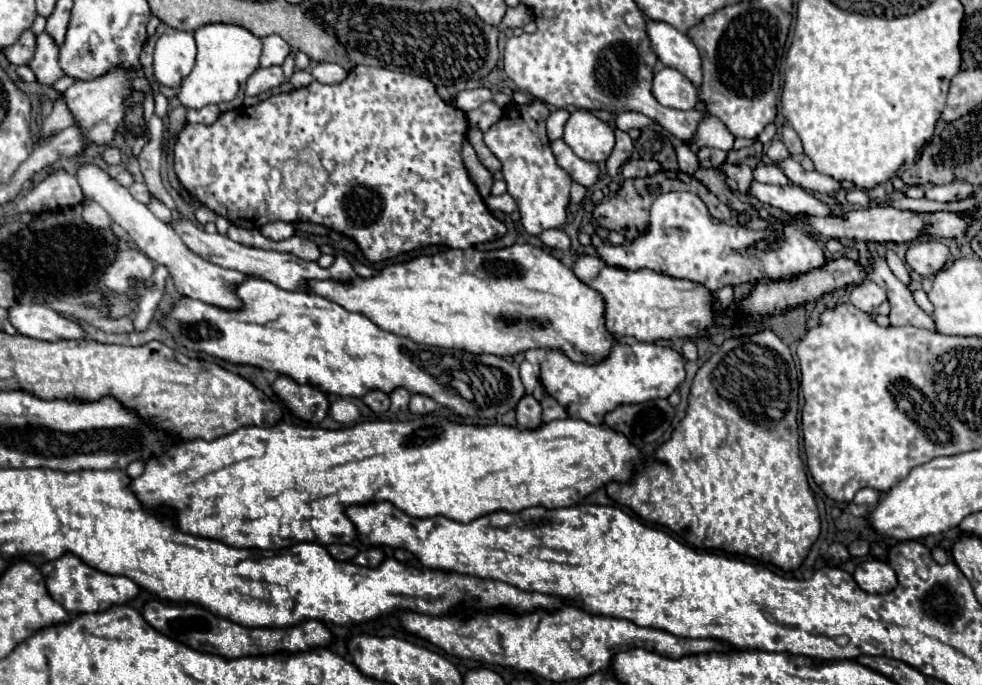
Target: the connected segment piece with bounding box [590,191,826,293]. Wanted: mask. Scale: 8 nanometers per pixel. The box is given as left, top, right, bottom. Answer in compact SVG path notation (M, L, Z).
M670 191L662 193L654 199L650 211L650 225L640 241L632 241L626 245L608 245L592 233L592 247L604 259L604 263L622 267L622 269L652 269L658 273L666 273L678 279L690 279L706 285L712 293L716 293L726 283L738 285L742 281L758 281L762 277L768 279L790 279L792 275L806 273L814 267L826 263L822 243L808 235L800 225L786 225L784 235L786 241L776 251L758 251L752 245L758 239L764 239L768 231L750 231L740 225L726 225L716 221L704 201L696 193L688 191Z

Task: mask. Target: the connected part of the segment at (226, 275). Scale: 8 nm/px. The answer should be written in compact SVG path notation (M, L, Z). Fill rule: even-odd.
M78 163L76 177L82 187L82 193L86 197L94 199L96 203L100 203L106 209L106 213L110 215L110 219L128 231L128 235L134 239L134 243L138 245L138 249L142 253L146 253L152 261L168 267L170 277L180 295L188 295L192 299L204 301L204 303L218 305L222 309L240 307L240 299L232 293L232 289L234 289L234 285L242 283L248 275L244 275L240 271L218 267L210 261L204 261L200 255L192 253L170 225L160 221L158 217L154 217L154 213L144 203L138 203L124 185L120 185L106 169L98 167L96 163Z

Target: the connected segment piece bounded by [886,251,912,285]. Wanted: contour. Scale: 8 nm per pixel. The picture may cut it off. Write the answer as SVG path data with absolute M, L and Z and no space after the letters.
M888 251L886 253L886 261L888 261L888 267L892 269L892 273L904 283L904 285L910 285L910 273L908 273L908 269L906 269L906 265L904 265L904 261L894 253L894 251Z

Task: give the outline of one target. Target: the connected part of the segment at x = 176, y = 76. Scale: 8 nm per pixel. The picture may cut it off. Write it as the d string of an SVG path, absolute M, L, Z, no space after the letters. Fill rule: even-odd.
M188 31L162 35L154 49L154 77L160 85L178 89L180 81L188 77L196 63L196 41Z

